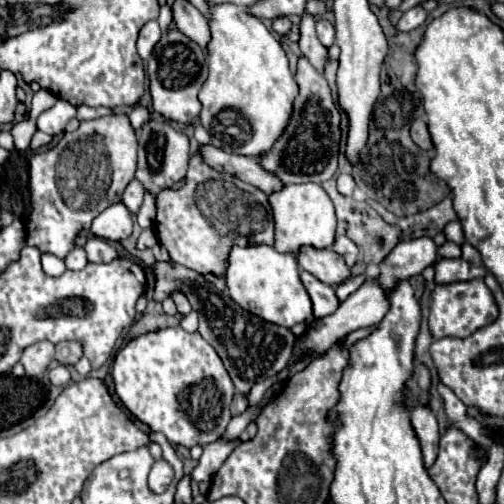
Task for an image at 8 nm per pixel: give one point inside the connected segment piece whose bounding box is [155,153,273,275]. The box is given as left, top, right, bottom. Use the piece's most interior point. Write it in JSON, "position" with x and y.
{"position":[193,240]}

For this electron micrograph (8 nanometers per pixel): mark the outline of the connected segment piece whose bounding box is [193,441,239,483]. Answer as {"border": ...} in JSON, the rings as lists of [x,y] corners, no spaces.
{"border":[[[215,441],[203,447],[203,455],[197,463],[197,467],[193,469],[193,479],[195,481],[211,481],[215,471],[221,467],[221,463],[229,457],[229,453],[239,445],[239,441],[235,443],[225,443],[225,441]]]}

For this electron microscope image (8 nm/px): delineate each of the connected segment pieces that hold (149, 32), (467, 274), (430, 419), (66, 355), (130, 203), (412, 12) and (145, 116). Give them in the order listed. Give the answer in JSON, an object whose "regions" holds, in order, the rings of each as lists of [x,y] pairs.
{"regions":[[[[149,21],[143,25],[143,29],[139,31],[139,39],[137,39],[137,51],[143,59],[147,59],[155,47],[155,43],[161,39],[161,29],[157,21]]],[[[439,259],[435,263],[435,283],[455,283],[485,277],[485,267],[467,263],[465,259]]],[[[421,403],[411,407],[411,425],[413,425],[413,429],[421,441],[425,467],[431,467],[437,459],[439,437],[441,437],[433,409],[429,405],[421,405]]],[[[61,341],[55,345],[55,359],[61,365],[75,365],[81,355],[83,355],[81,343],[77,341]]],[[[133,179],[133,181],[127,185],[121,203],[123,203],[133,215],[137,215],[139,209],[141,209],[141,203],[143,203],[143,195],[145,195],[145,191],[143,191],[141,183],[139,183],[137,179]]],[[[413,7],[413,9],[409,9],[407,13],[401,15],[401,19],[397,21],[395,29],[397,31],[411,31],[411,29],[423,25],[425,19],[427,19],[427,13],[423,11],[423,7]]],[[[137,103],[135,107],[131,107],[129,119],[131,119],[131,125],[133,125],[135,129],[139,129],[145,121],[149,121],[149,111],[147,111],[147,107],[143,107],[141,103]]]]}

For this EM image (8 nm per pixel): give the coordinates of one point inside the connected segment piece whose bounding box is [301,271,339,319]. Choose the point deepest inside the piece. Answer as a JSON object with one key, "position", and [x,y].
{"position":[323,296]}

